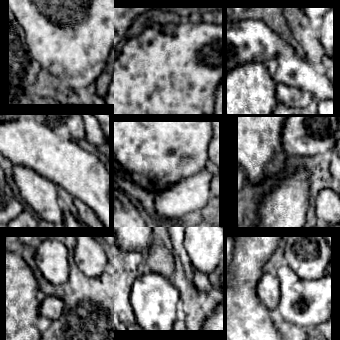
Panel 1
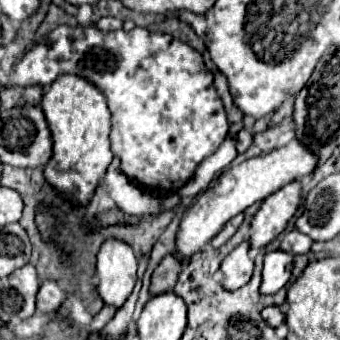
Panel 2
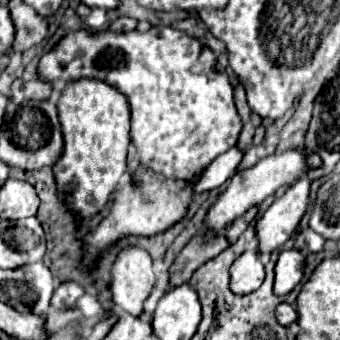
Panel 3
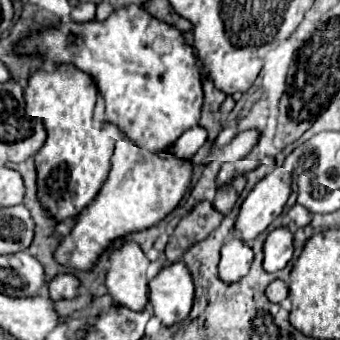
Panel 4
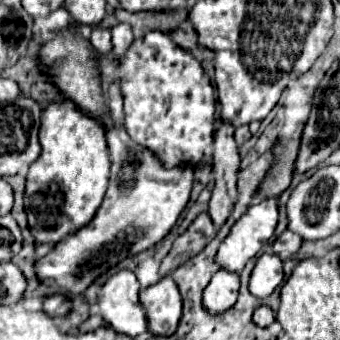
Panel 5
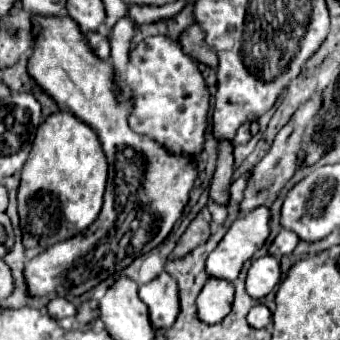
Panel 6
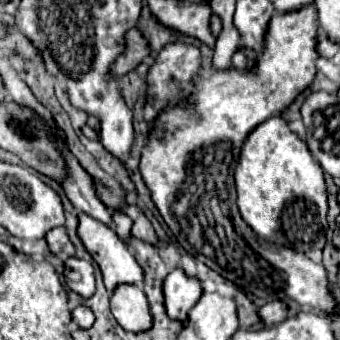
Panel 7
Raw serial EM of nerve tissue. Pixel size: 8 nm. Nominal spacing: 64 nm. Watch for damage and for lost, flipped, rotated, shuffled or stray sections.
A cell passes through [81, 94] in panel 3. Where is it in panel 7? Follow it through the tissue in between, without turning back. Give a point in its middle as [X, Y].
[280, 191]

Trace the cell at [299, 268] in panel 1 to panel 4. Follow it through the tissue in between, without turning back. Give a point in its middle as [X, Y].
[7, 230]

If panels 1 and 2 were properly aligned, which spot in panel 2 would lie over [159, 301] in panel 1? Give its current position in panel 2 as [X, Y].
[158, 326]

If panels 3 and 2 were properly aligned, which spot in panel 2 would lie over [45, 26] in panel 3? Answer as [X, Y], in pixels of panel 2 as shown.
[28, 29]

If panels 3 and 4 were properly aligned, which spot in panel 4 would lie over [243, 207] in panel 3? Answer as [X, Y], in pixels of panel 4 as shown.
[232, 187]

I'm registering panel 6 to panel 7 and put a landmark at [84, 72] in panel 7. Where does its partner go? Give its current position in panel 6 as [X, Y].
[255, 72]

